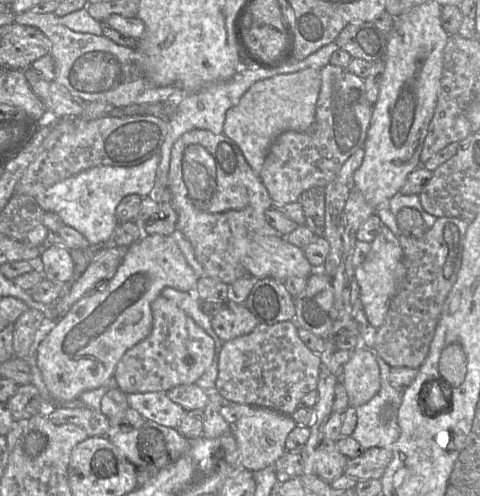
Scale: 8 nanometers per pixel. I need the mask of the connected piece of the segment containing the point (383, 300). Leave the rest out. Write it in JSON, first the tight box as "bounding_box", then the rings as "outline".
{"bounding_box":[354,225,406,329],"outline":[[[382,225],[365,261],[354,269],[354,279],[360,287],[359,299],[369,323],[378,329],[385,321],[390,302],[400,288],[406,273],[404,257],[398,237]]]}

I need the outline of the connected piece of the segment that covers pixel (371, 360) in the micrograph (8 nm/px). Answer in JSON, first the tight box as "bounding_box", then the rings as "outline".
{"bounding_box":[341,347,381,408],"outline":[[[363,347],[352,350],[350,359],[344,365],[341,381],[347,391],[350,407],[357,408],[370,401],[381,387],[380,367],[374,353]]]}

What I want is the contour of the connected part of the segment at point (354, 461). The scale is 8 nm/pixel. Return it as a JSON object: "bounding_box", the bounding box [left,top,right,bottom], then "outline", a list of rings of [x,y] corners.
{"bounding_box":[344,447,393,480],"outline":[[[372,447],[356,458],[348,459],[344,475],[356,480],[381,479],[393,457],[391,449]]]}

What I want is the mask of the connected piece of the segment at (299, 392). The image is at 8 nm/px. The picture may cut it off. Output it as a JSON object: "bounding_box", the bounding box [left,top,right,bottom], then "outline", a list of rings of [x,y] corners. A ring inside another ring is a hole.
{"bounding_box":[215,320,321,416],"outline":[[[294,320],[272,325],[259,323],[251,333],[224,342],[217,356],[215,389],[228,402],[263,407],[291,416],[301,406],[302,398],[316,390],[321,363],[321,356],[309,350],[299,338]]]}

